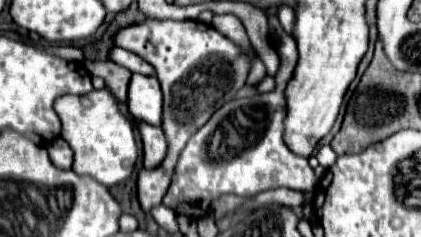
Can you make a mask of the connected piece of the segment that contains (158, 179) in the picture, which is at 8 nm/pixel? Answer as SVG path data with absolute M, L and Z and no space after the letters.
M145 20L141 24L133 24L133 26L119 30L115 34L115 46L131 50L131 52L139 54L141 58L145 58L149 64L153 64L157 78L161 82L161 88L163 88L163 96L165 96L163 130L165 130L165 136L169 138L169 156L155 170L143 168L139 172L139 180L137 180L141 208L143 208L143 212L149 212L153 206L161 204L165 192L169 190L175 164L179 160L181 150L187 146L189 138L207 122L207 118L213 114L213 110L217 110L217 106L223 106L225 102L233 100L237 90L241 90L245 86L247 72L249 72L249 58L237 44L233 44L229 38L219 34L213 26L197 22L197 20L181 20L181 22L179 20Z

